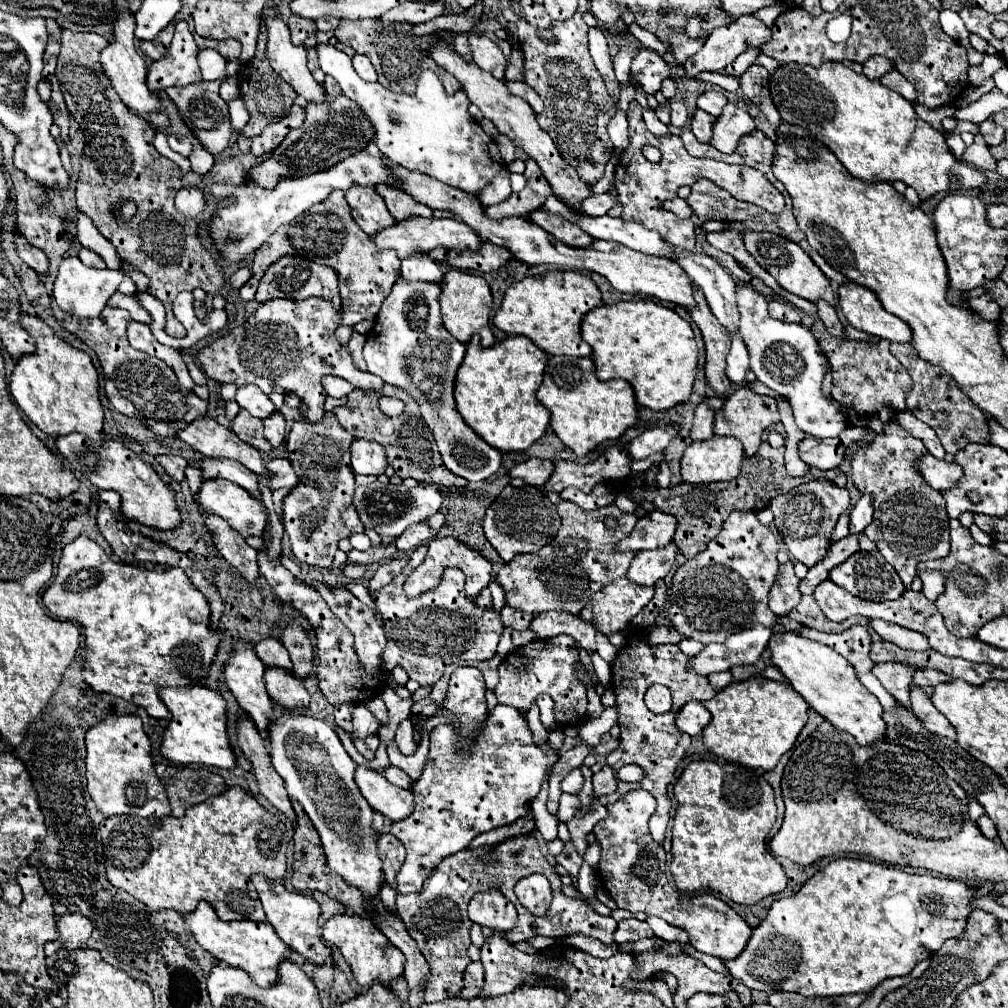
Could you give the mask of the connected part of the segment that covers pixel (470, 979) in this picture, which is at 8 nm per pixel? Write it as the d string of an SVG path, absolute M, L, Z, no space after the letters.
M469 963L467 965L467 971L463 975L463 983L465 983L463 991L459 991L457 997L461 997L461 999L477 997L477 993L483 987L483 967L481 967L481 963Z

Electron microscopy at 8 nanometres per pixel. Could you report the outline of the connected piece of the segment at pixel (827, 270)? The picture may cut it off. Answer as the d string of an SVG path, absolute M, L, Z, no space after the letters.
M807 249L807 251L809 251L809 255L813 257L813 261L817 263L817 267L819 267L819 269L821 269L821 271L831 279L831 281L835 281L835 283L839 283L839 285L847 281L847 279L845 279L839 271L835 271L835 269L833 269L833 267L831 267L831 265L829 265L829 263L827 263L827 261L817 253L817 251L811 251L811 249Z

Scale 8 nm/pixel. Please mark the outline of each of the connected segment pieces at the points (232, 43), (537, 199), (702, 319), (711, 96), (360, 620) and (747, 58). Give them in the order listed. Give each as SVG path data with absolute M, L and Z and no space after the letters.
M195 37L195 43L199 47L211 47L217 49L227 61L233 61L239 57L241 53L241 43L235 39L227 39L227 41L215 41L215 39L203 39L203 37Z
M527 159L525 163L527 163L525 189L519 193L513 193L507 201L503 201L499 205L485 207L489 219L507 219L507 217L515 217L515 215L529 215L531 211L535 211L543 205L547 195L551 195L551 185L539 171L539 165L533 159Z
M695 289L693 295L695 295L695 301L697 301L697 307L689 309L689 313L691 313L693 321L699 325L701 333L703 333L703 339L705 339L707 383L717 397L725 399L731 391L731 381L725 377L727 351L731 347L731 337L727 335L727 329L715 319L715 315L711 315L711 309L707 307L703 291Z
M707 91L697 99L697 107L719 117L723 113L723 107L727 103L727 97L721 91Z
M315 583L315 589L327 601L331 611L353 633L355 637L353 647L355 653L359 655L359 661L363 663L363 669L369 675L377 675L383 647L387 647L387 637L383 627L375 621L373 611L347 589L329 589L327 585L321 583Z
M753 49L753 51L745 51L745 53L741 53L731 65L727 65L725 73L727 73L727 75L733 75L733 77L741 77L741 75L753 65L753 61L755 61L757 55L759 55L759 49Z

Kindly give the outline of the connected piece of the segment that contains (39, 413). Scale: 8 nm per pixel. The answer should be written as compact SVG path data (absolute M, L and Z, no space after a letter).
M21 313L23 327L35 337L37 351L19 357L11 375L11 397L27 417L47 435L59 437L81 433L91 441L103 439L103 409L99 403L99 375L91 357L57 337L55 331L39 317Z

